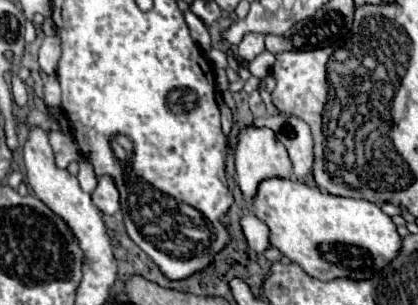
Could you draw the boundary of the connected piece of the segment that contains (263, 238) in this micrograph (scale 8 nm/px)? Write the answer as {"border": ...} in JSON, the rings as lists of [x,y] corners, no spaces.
{"border":[[[253,212],[245,214],[245,218],[241,220],[241,228],[243,228],[243,234],[247,236],[247,242],[249,246],[255,250],[255,252],[265,252],[271,244],[269,244],[269,228],[263,220],[259,220]]]}

